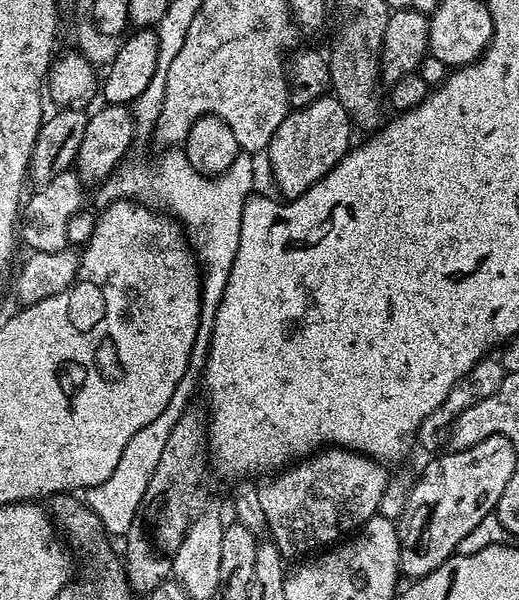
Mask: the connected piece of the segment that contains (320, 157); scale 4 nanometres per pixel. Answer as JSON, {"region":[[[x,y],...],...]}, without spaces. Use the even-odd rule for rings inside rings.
{"region":[[[333,96],[317,98],[312,104],[291,109],[286,119],[276,128],[268,147],[270,170],[274,173],[277,193],[283,199],[299,198],[312,184],[316,184],[352,149],[352,123],[344,104]]]}

